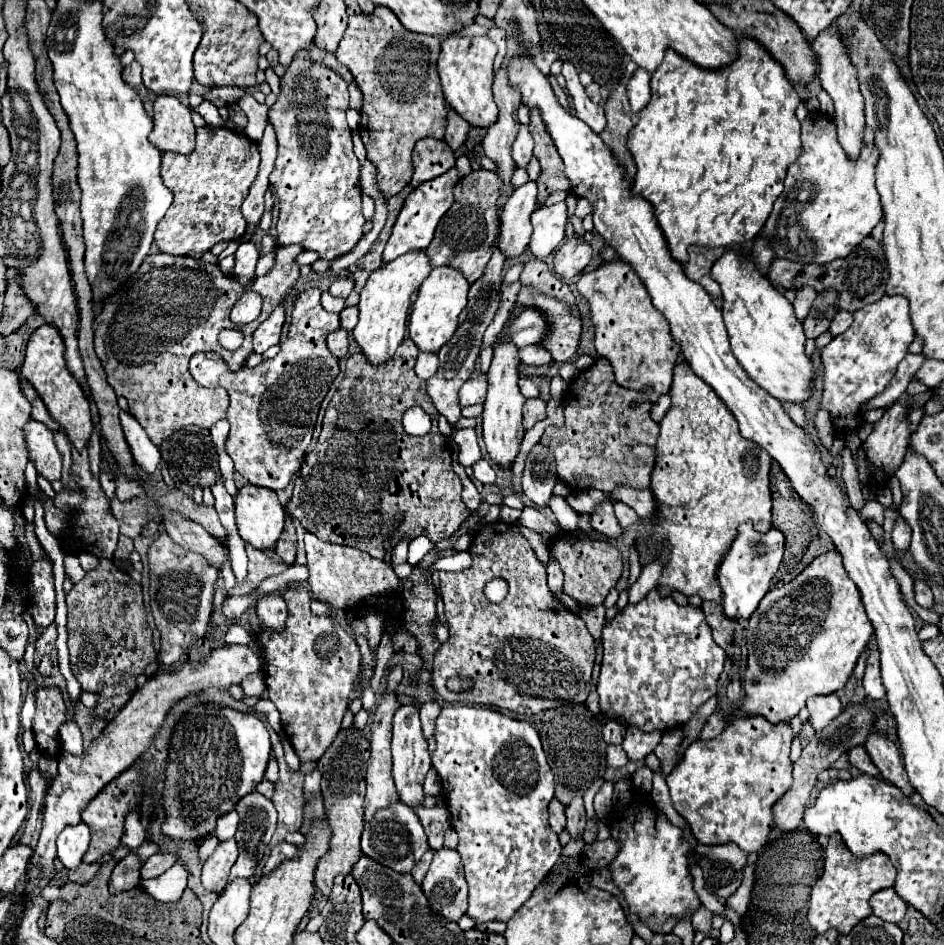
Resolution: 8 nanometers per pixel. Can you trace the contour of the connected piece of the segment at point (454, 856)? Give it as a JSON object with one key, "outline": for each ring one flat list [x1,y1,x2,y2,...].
{"outline":[[440,848,430,864,430,870,422,882,422,890,440,916,458,922,468,908,468,884,456,850]]}

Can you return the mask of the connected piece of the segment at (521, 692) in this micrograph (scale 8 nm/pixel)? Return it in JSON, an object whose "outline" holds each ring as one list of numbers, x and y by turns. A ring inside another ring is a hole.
{"outline":[[494,522,484,524,478,534,474,534,468,552,472,554,472,566,462,572,440,572,440,594,444,600,444,616,450,638,434,654,432,688,448,702,504,708,522,716,532,716,564,702,586,702,592,688,592,668,596,658,594,638,582,618,564,610,548,590,546,570,536,560,528,540,514,524],[492,578,508,582,508,594,498,604,484,596,484,586],[450,678,468,678,474,682,474,688,468,690,468,694,452,692,446,688]]}

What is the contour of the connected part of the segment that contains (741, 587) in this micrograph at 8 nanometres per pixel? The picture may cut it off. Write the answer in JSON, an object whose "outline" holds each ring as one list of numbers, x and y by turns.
{"outline":[[742,524,742,532,736,534,730,550,722,558,716,578,722,588,722,606,728,618,744,618,748,620,750,614,758,608,760,600,770,590,770,582,778,572,778,566,784,556,784,534,780,530,768,530,760,534,752,528,752,524]]}

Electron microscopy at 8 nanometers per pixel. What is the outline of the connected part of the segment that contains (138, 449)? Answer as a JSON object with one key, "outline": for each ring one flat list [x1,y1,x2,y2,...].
{"outline":[[120,412,120,424,122,424,124,438,128,442,136,468,144,474,152,474,160,462,160,452,156,444,152,444,144,428,136,422,136,418,130,412]]}

